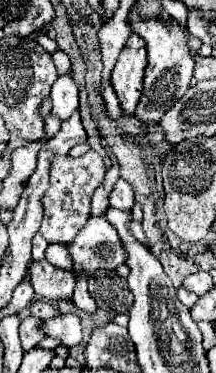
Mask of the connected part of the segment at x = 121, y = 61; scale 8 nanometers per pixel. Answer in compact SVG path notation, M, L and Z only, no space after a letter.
M132 33L118 55L116 67L112 69L112 87L120 99L124 113L132 115L142 95L142 75L146 69L146 43L140 35Z

